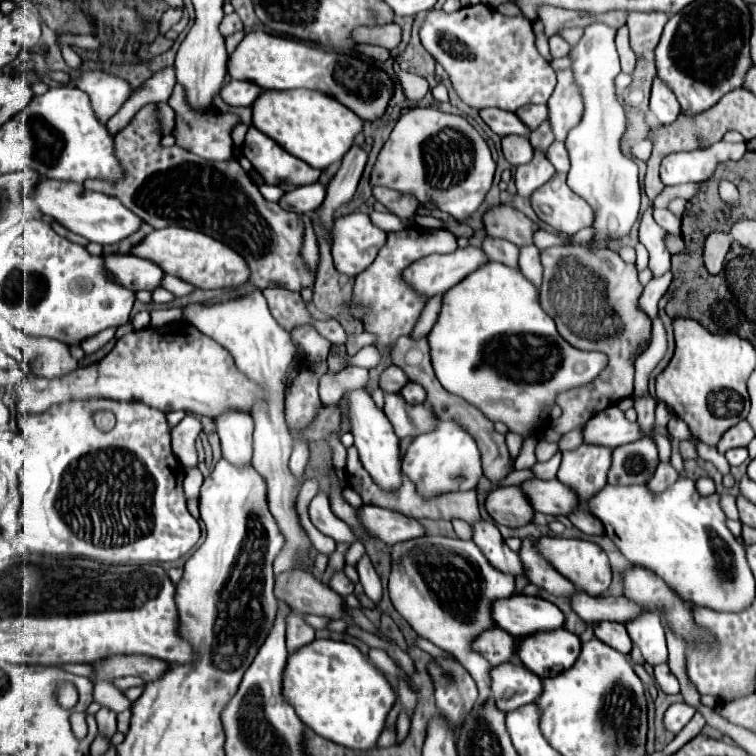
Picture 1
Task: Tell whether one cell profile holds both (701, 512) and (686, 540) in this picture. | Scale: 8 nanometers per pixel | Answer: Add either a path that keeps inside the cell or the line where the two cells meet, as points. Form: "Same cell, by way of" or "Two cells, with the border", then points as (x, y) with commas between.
Same cell, by way of (698, 527)

